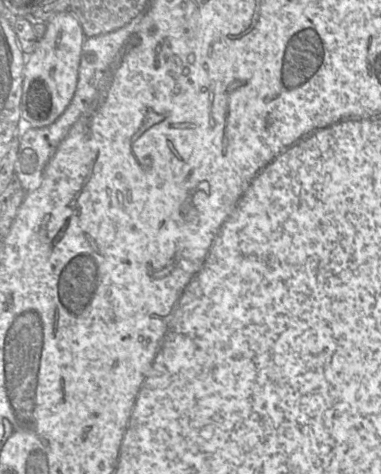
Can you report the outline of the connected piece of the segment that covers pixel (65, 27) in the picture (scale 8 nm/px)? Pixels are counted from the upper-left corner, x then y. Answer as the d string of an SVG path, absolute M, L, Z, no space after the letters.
M70 10L57 13L47 22L47 30L35 50L27 56L21 98L21 122L25 127L43 128L54 123L70 104L78 81L78 68L85 41L83 29Z

